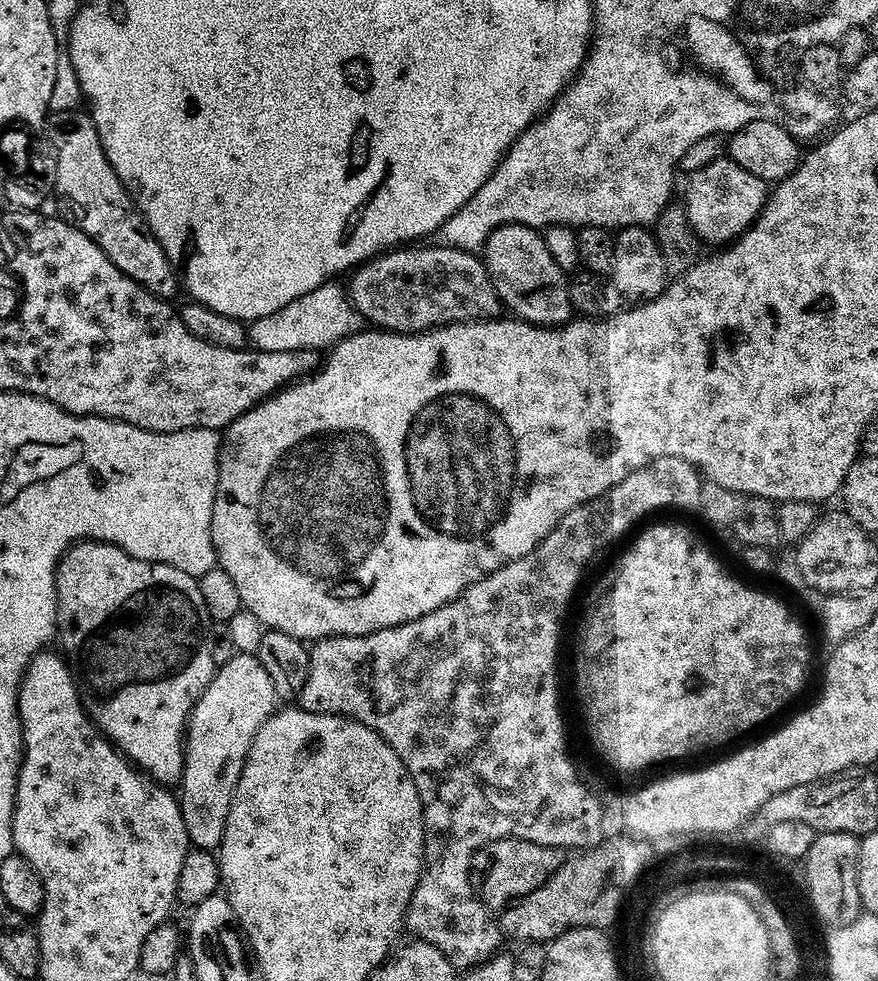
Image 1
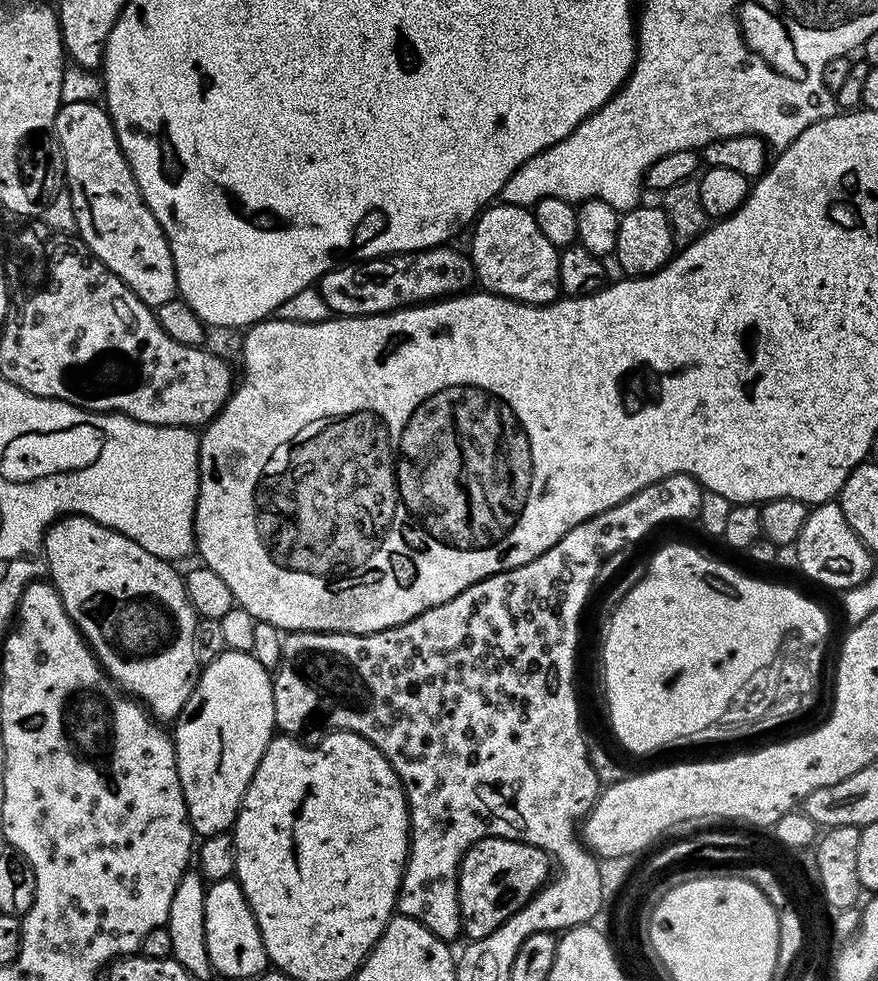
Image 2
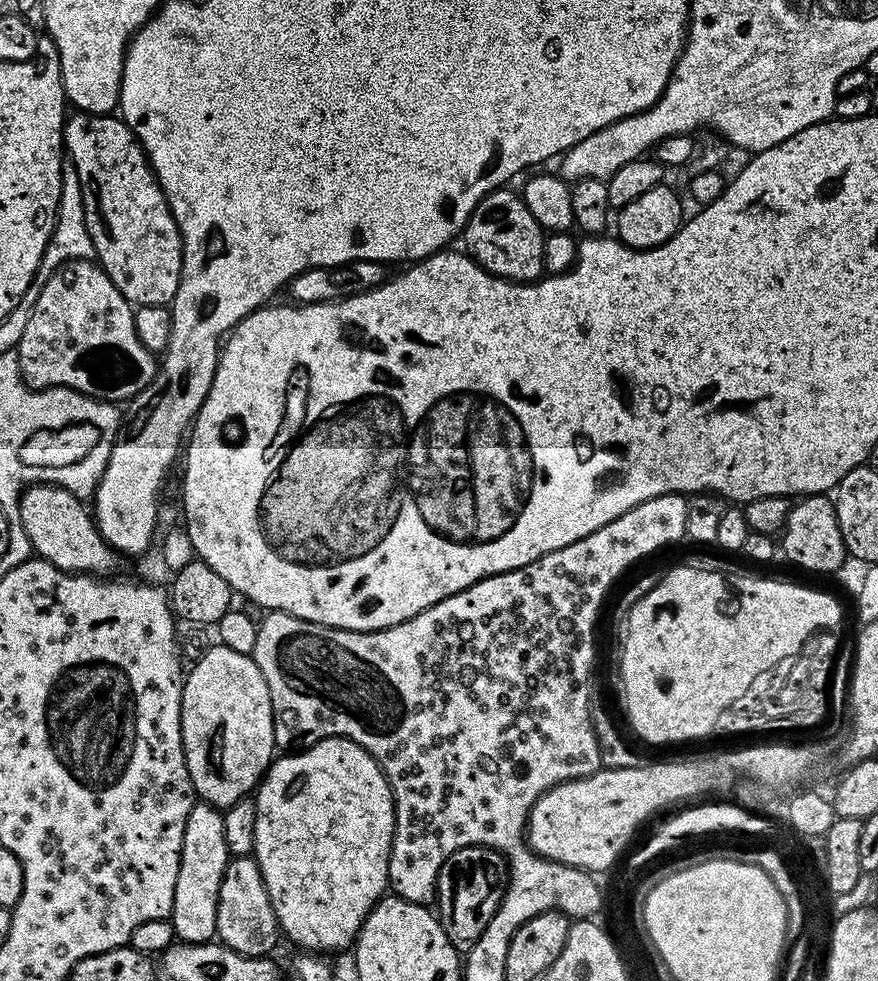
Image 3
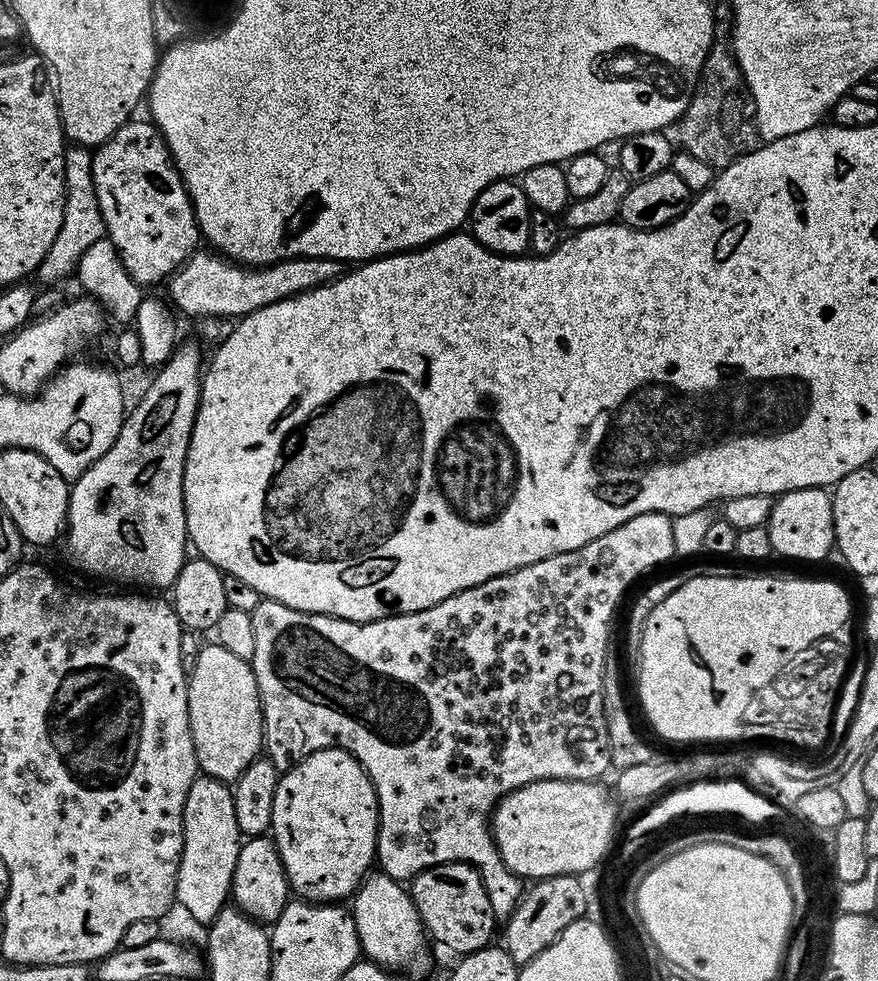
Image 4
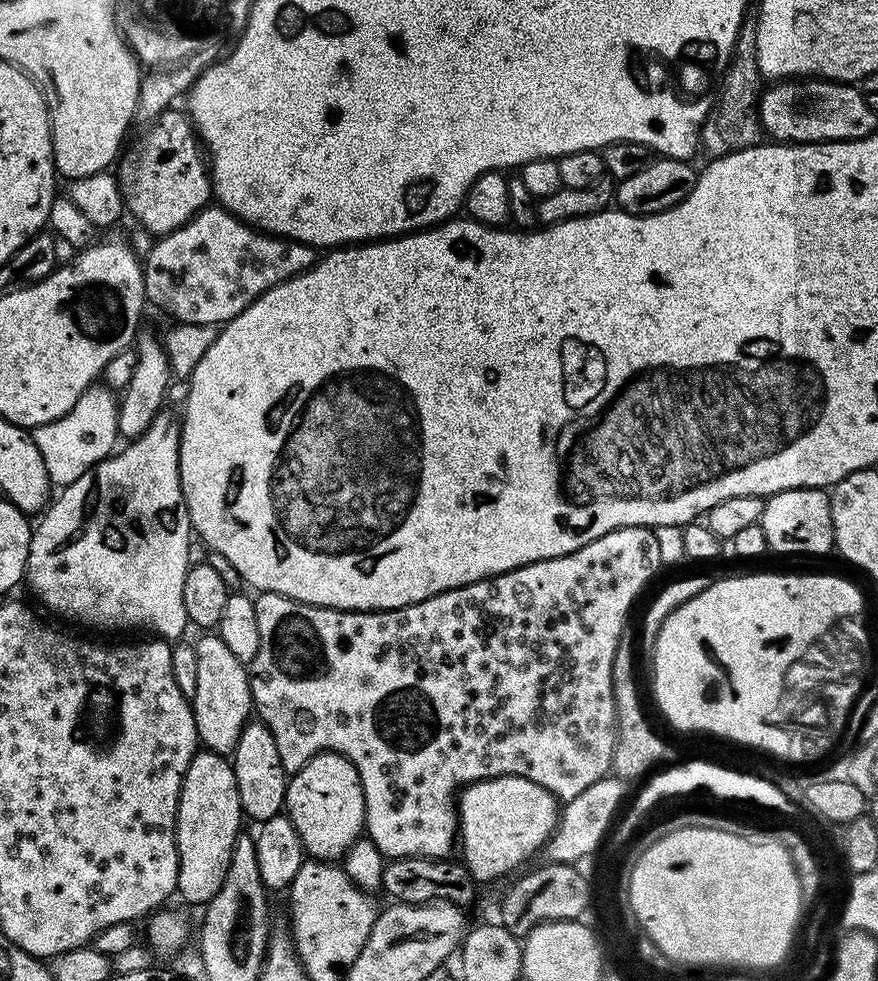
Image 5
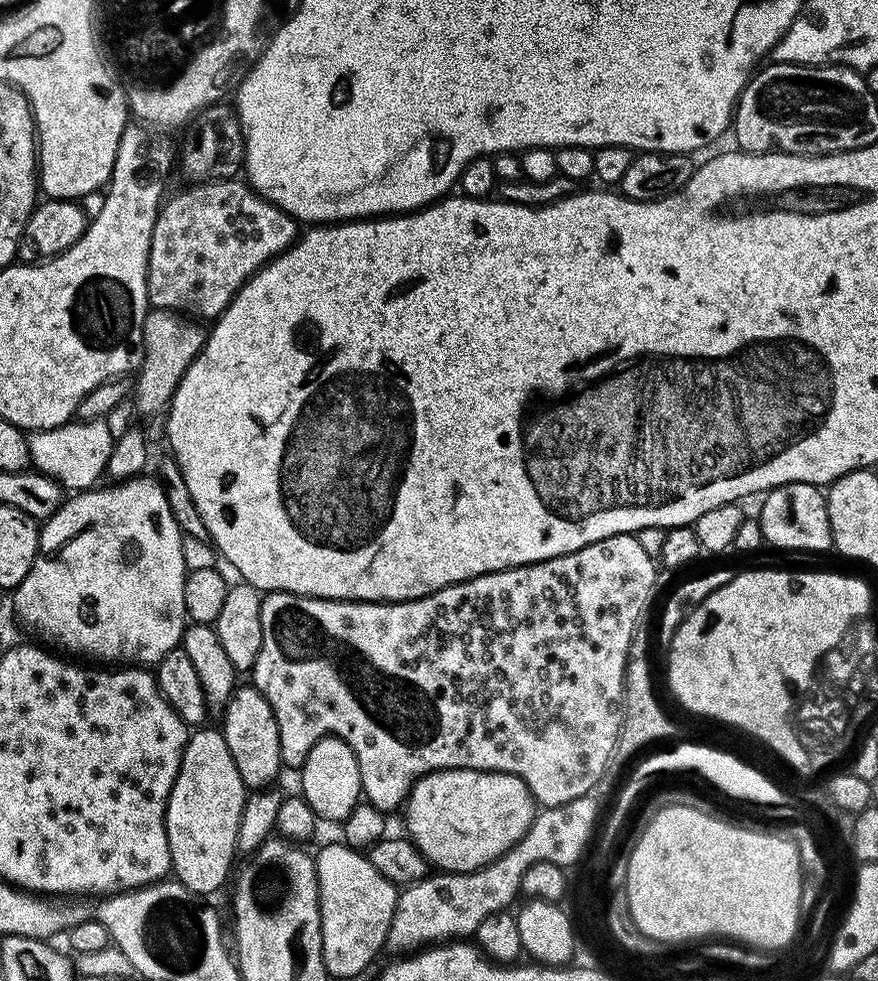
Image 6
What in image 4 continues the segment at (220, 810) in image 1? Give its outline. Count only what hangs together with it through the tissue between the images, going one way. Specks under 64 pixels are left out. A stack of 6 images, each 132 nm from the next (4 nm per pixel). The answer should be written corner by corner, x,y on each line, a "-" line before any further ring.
205,643
188,678
190,734
194,738
197,769
215,780
234,782
261,755
264,723
260,691
249,661
230,654
222,645

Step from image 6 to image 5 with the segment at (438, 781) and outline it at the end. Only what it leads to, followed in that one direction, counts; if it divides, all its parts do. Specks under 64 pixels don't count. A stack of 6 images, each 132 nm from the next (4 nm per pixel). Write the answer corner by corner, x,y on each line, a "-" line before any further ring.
499,776
493,780
479,780
476,784
469,784
458,796
458,848
459,851
460,848
464,851
462,863
467,868
469,874
471,874
472,879
477,882
483,882
483,880
496,880
499,876
506,875
507,872
513,871
512,873
515,873
517,871
515,868
519,864
526,863
535,852
539,853
544,845
548,843
548,839
552,837
552,831
556,829
556,822
560,819
561,809
561,805
551,792
521,776

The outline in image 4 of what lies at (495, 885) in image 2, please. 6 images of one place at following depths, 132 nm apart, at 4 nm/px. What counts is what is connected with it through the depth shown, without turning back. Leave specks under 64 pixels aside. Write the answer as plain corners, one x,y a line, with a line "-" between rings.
455,860
422,870
410,881
410,895
425,933
442,947
457,952
457,957
468,956
493,943
492,935
498,932
498,909
490,906
493,893
472,865

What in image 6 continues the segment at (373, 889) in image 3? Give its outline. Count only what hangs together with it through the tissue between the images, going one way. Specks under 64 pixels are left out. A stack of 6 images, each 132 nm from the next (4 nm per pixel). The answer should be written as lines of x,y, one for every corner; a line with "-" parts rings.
327,736
325,740
320,740
315,744
310,750
303,768
299,769
298,776
300,776
301,788
299,788
299,791
321,821
336,820
336,822
342,822
354,810
354,806
361,803
362,789
360,787
358,758
354,758
354,750
350,750
350,746
336,736

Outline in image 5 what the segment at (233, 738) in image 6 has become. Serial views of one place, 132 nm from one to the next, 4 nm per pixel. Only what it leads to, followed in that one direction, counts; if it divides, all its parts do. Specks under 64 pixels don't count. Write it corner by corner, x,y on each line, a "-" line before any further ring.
258,718
249,719
245,724
242,734
238,738
236,747
230,753
230,763
234,770
234,778
238,786
238,802
240,811
245,817
248,816
253,822
269,820
275,816
281,815
285,811
284,799
288,793
289,773
284,771
282,766
282,757
278,755
278,745
274,743
274,734

